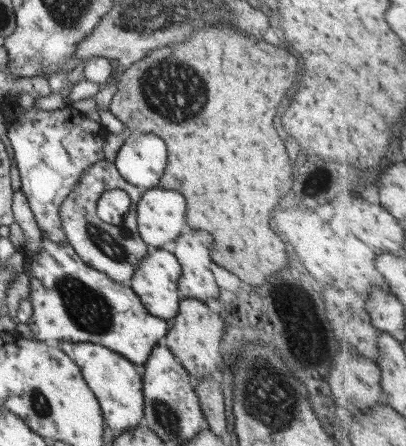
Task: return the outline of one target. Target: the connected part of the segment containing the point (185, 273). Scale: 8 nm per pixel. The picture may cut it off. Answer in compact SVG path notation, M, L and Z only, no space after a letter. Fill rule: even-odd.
M188 230L176 238L169 248L180 263L180 276L176 288L180 297L199 301L218 298L218 286L210 271L208 254L213 239L202 230Z

